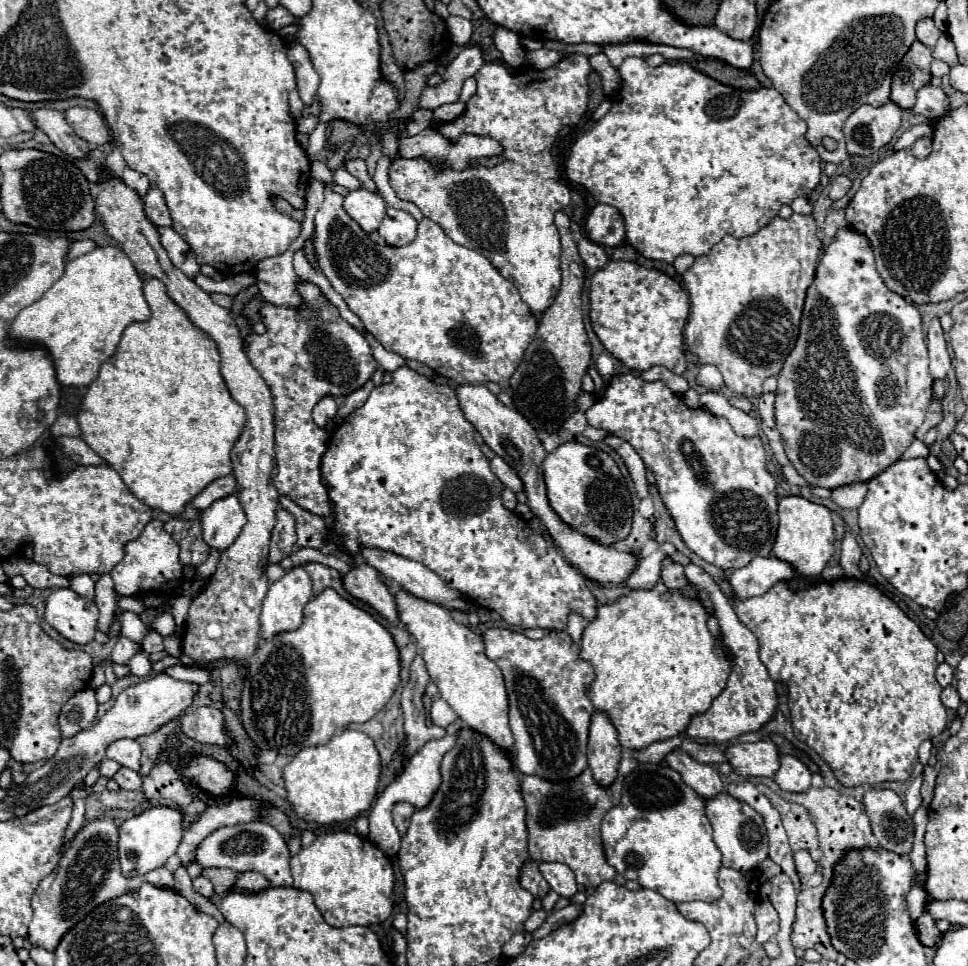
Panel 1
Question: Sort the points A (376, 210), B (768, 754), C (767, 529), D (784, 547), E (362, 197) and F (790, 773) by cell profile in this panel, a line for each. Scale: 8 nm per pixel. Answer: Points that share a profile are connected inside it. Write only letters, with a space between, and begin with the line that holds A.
A E
B
C
D
F

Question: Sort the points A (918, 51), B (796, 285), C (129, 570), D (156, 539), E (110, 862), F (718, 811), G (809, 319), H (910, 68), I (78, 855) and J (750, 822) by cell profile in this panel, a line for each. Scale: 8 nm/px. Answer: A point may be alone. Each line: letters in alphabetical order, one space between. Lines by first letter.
A H
B
C D
E I
F J
G

